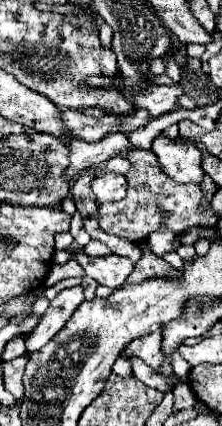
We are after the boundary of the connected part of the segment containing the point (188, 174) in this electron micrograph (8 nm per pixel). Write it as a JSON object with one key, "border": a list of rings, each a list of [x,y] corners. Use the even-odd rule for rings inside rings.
{"border":[[[157,134],[151,150],[159,158],[165,174],[169,174],[175,182],[201,182],[201,152],[193,142]]]}

